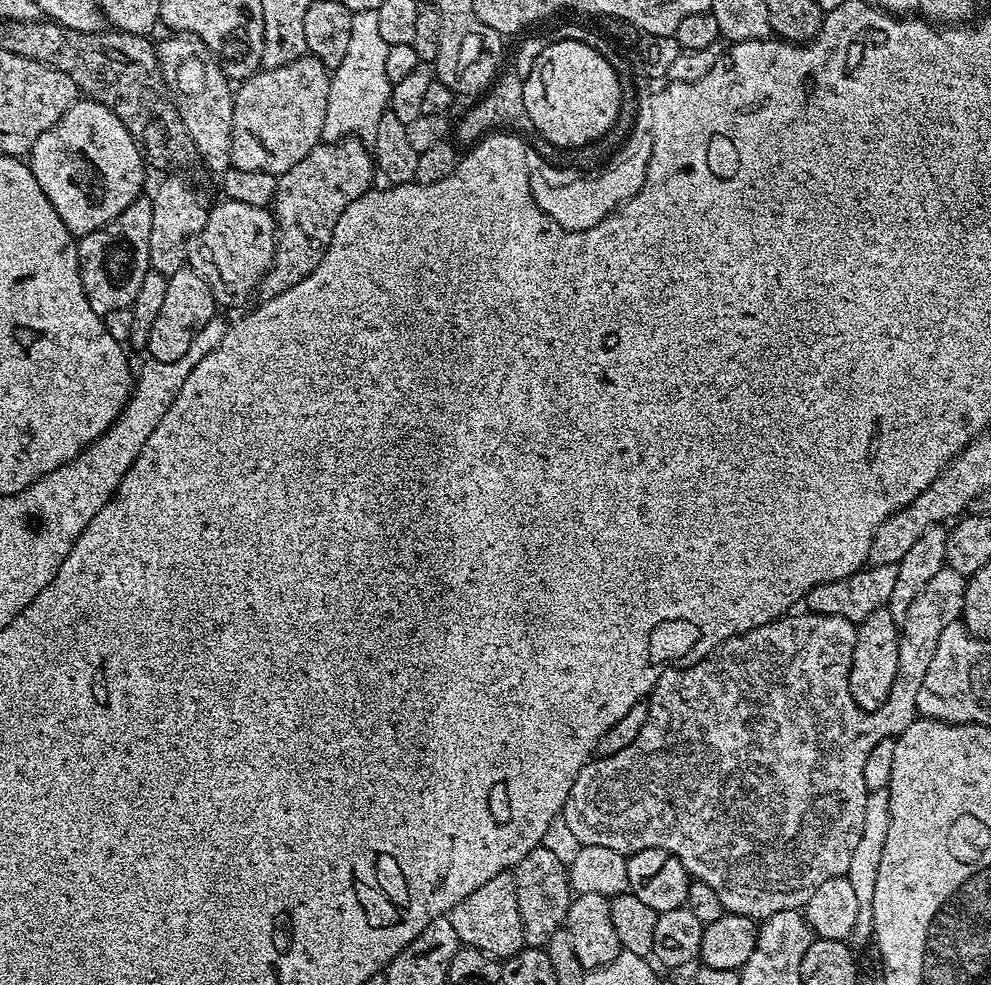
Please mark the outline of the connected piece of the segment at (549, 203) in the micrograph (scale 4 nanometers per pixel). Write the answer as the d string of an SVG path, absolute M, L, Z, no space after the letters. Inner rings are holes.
M644 96L644 99L638 104L638 114L628 138L620 150L607 162L604 168L605 171L594 174L580 174L572 168L554 166L542 158L536 152L536 149L530 148L527 152L527 170L532 197L544 213L548 214L550 218L558 222L568 232L581 232L596 226L602 218L619 207L619 204L629 200L630 197L636 196L638 190L642 188L646 178L646 166L649 165L650 153L653 149L653 130L655 128L656 117L653 114L651 99Z

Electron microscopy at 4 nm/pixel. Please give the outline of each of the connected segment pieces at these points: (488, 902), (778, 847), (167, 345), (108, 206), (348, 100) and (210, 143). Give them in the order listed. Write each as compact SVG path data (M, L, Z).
M511 871L490 878L490 882L482 882L474 894L466 894L466 898L452 908L447 918L454 926L454 934L458 934L461 945L482 950L482 954L493 956L498 961L509 960L526 947L522 934L522 914L518 914L516 877Z
M944 566L938 570L934 578L926 583L925 588L918 594L916 600L910 603L910 608L902 621L902 631L899 633L900 641L900 661L898 662L898 674L894 678L894 686L890 690L890 694L886 698L886 702L878 710L873 712L864 712L854 702L854 698L850 694L850 686L848 685L848 675L852 669L852 655L854 654L854 646L856 645L856 629L857 625L851 624L846 618L834 618L833 616L818 616L814 612L805 611L804 616L792 616L796 614L785 614L779 620L772 620L769 624L763 624L757 628L752 628L749 632L740 632L737 636L726 638L726 642L722 642L713 650L709 656L703 656L696 664L688 664L687 666L673 666L665 668L660 673L658 682L655 688L650 693L650 699L647 701L648 717L646 718L646 726L642 726L642 734L638 734L638 738L634 738L634 742L630 742L630 746L626 746L626 750L618 750L618 754L613 756L601 756L593 758L588 763L582 766L582 770L578 774L578 778L574 778L574 786L570 786L570 794L564 803L562 818L566 822L566 826L570 828L574 838L578 838L578 842L582 846L607 846L610 850L618 850L623 856L631 856L634 852L642 850L650 850L657 848L665 854L675 856L676 859L682 862L682 866L689 874L689 877L706 882L706 886L710 886L718 894L718 898L722 902L725 913L733 912L739 916L748 916L750 919L760 922L766 916L773 916L775 912L782 910L790 910L791 908L800 910L803 909L805 902L810 898L810 894L814 894L814 890L818 886L822 886L822 882L826 882L830 878L838 878L839 876L848 875L848 867L850 866L850 858L854 854L854 849L858 847L858 838L862 838L862 822L866 822L866 802L868 801L868 787L862 778L862 769L866 767L866 757L869 756L870 750L874 750L874 746L878 746L878 742L890 740L900 735L906 730L906 726L910 726L918 718L916 711L916 703L918 702L918 686L922 686L922 678L926 674L927 668L930 667L930 658L934 658L934 646L938 646L938 638L942 634L942 630L946 630L946 626L950 626L950 622L960 620L964 611L964 586L966 578L962 574L958 574L953 570Z
M193 268L178 269L168 277L162 310L158 318L154 318L154 326L150 326L147 355L158 362L178 362L178 358L186 354L190 342L194 342L194 334L198 334L198 330L202 330L217 312L218 305L208 283Z
M87 98L77 99L34 142L30 167L42 194L50 198L58 218L76 238L118 218L145 191L146 161L141 146L106 106Z
M376 10L353 12L352 20L350 46L341 64L330 76L330 98L326 102L326 122L322 126L322 137L328 142L371 133L392 99L393 85L386 78L386 50L389 44L382 42Z
M168 34L168 37L164 41L157 43L156 47L156 56L157 60L160 63L161 70L164 72L165 82L168 83L169 90L172 92L175 97L175 102L178 110L178 114L181 115L182 122L186 124L186 129L190 132L190 137L194 140L194 146L197 148L197 157L199 163L204 163L210 171L216 172L216 174L223 174L227 168L232 167L232 123L234 122L234 110L232 109L232 101L234 99L234 88L230 83L228 75L225 74L223 67L219 60L212 55L211 50L203 42L191 34Z

